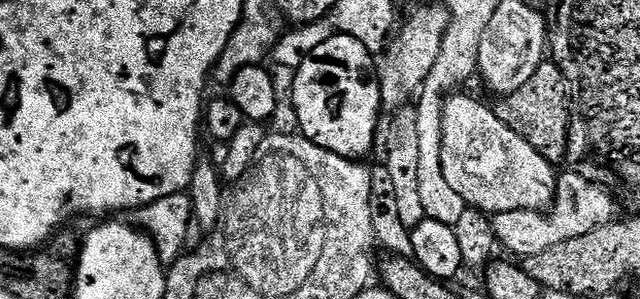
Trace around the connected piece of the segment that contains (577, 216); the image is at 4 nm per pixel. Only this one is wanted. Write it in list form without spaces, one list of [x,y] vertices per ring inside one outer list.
[[[564,170],[564,172],[561,171],[556,178],[556,199],[552,201],[550,205],[550,211],[547,214],[545,214],[543,211],[535,212],[534,210],[510,210],[509,212],[495,213],[495,215],[491,217],[492,229],[496,235],[497,245],[499,245],[503,251],[505,248],[506,251],[513,252],[513,254],[517,256],[516,258],[523,258],[525,256],[529,256],[530,254],[542,254],[542,250],[550,250],[550,246],[558,246],[558,242],[566,242],[570,238],[578,238],[582,234],[590,234],[590,230],[598,230],[598,226],[613,223],[615,216],[612,215],[614,215],[616,212],[616,204],[614,201],[612,201],[611,194],[608,192],[603,192],[603,190],[600,188],[603,187],[601,187],[599,183],[588,180],[586,177],[578,175],[577,172],[571,170]]]

